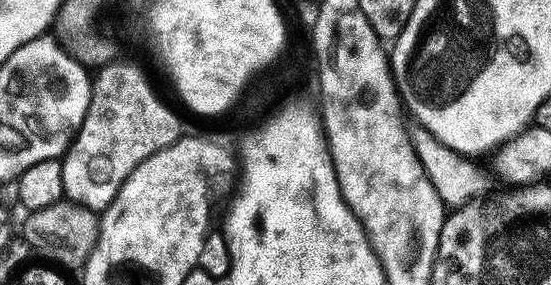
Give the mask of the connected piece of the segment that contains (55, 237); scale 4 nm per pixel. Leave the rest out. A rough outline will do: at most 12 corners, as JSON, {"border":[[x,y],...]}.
{"border":[[66,198],[27,212],[22,239],[60,269],[82,269],[96,209]]}

